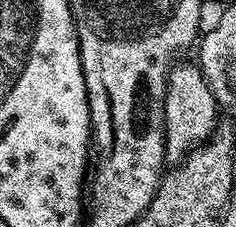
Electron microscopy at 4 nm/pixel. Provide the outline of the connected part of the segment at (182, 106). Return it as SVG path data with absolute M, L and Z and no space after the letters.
M177 63L172 66L168 73L168 90L164 96L164 156L169 162L179 163L196 148L197 145L203 145L218 128L216 121L216 112L218 106L206 79L202 75L199 64L183 65Z

